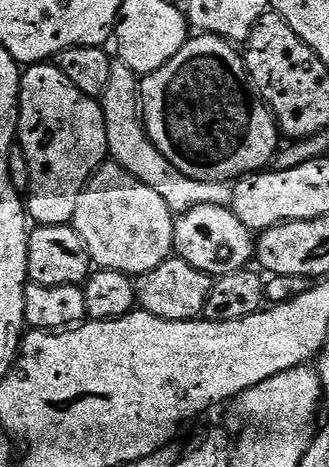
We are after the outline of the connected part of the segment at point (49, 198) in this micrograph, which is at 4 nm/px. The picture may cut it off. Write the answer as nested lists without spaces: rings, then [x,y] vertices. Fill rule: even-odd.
[[[33,64],[22,73],[21,95],[17,109],[17,138],[29,165],[27,214],[39,226],[67,226],[75,216],[75,204],[90,178],[101,169],[109,153],[107,124],[101,103],[87,96],[63,76],[56,64]]]

